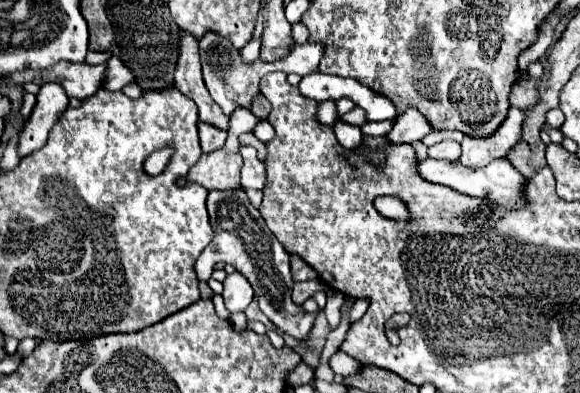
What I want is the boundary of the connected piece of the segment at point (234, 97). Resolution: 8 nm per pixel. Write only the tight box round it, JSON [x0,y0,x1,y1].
[200,33,272,117]

